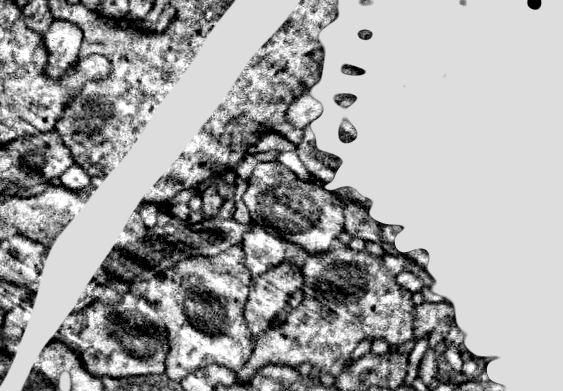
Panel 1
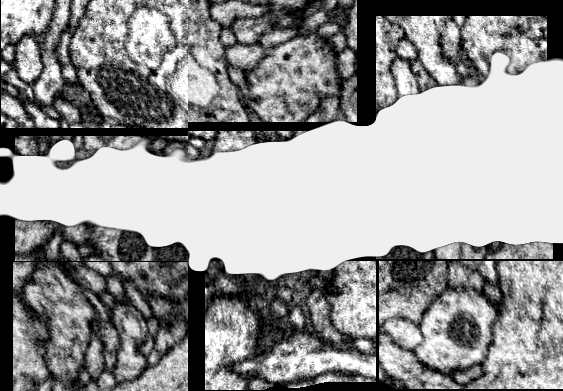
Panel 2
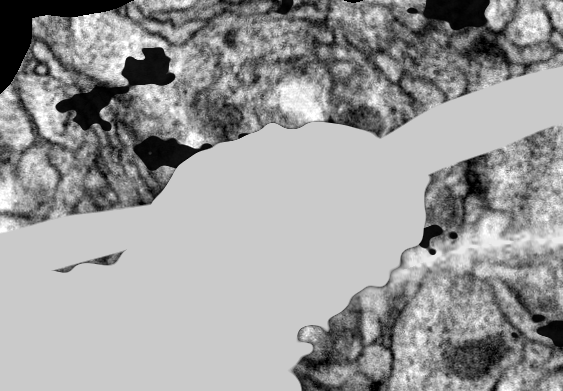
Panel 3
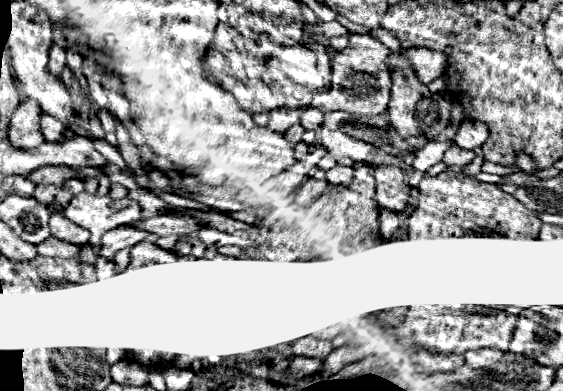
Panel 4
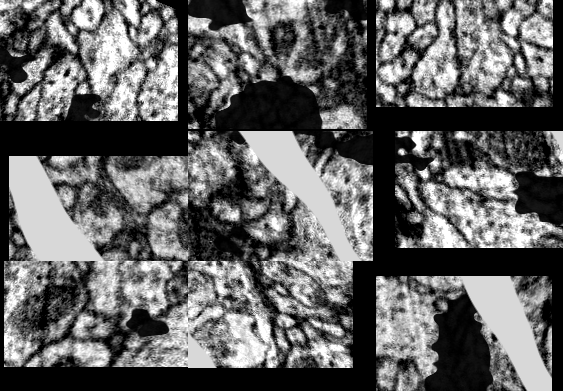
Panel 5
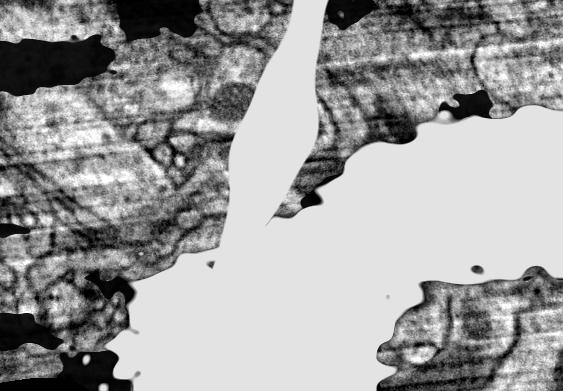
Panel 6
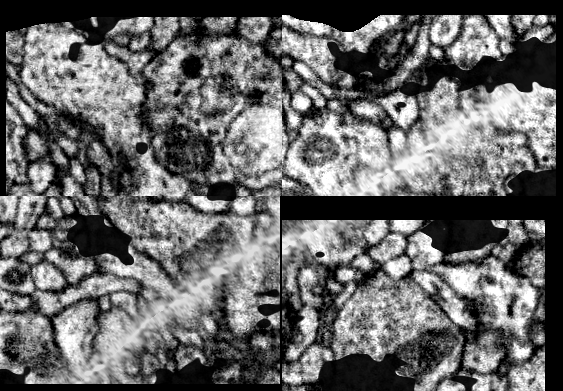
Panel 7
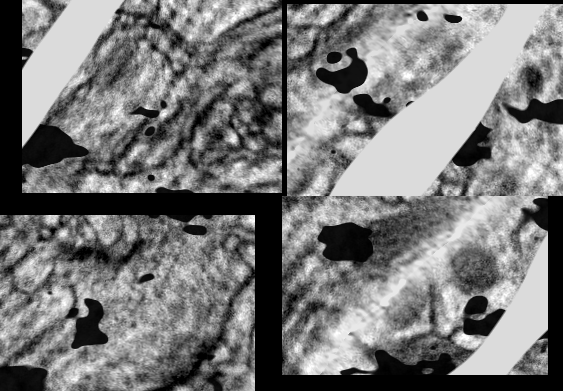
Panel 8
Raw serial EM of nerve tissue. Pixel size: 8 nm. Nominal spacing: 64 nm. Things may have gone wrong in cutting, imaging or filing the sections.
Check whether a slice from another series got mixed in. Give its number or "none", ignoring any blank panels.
none

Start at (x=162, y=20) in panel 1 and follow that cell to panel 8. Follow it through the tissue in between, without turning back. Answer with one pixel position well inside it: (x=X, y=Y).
(x=131, y=233)

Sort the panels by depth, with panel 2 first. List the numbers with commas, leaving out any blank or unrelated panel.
2, 5, 7, 3, 4, 6, 8, 1

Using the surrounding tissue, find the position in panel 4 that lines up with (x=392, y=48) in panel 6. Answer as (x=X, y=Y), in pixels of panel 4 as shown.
(x=469, y=17)

